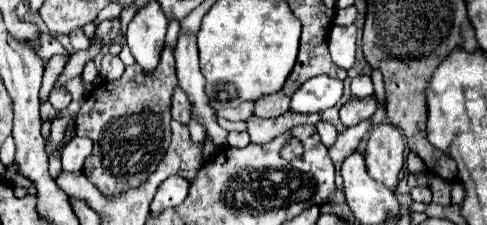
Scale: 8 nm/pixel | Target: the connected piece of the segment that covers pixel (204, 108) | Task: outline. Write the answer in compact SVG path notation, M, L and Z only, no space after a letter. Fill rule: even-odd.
M180 32L174 48L176 58L176 74L178 84L182 90L190 96L190 102L194 104L192 116L198 118L206 126L206 134L212 138L214 144L226 146L226 130L216 124L216 112L210 108L208 98L204 94L204 76L198 66L198 46L196 46L196 34Z

